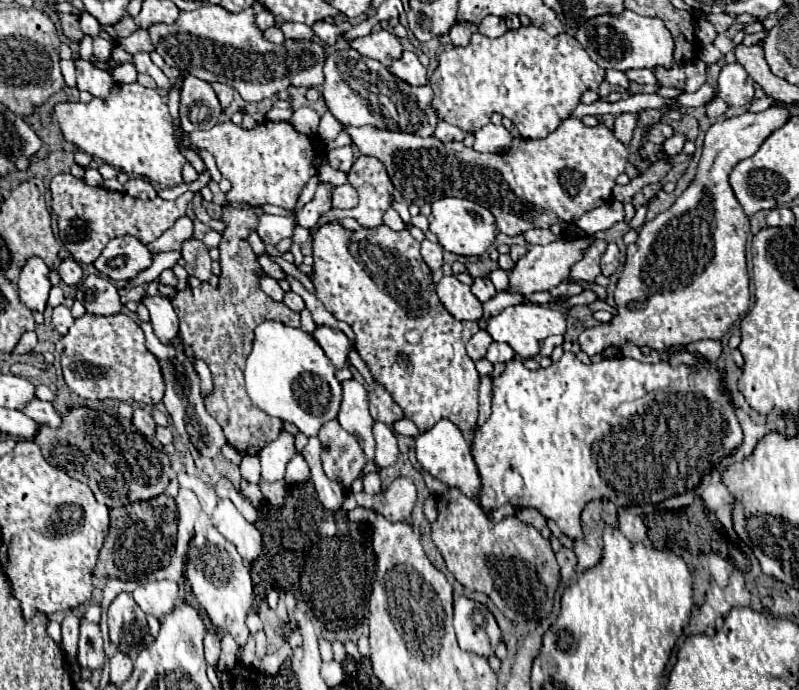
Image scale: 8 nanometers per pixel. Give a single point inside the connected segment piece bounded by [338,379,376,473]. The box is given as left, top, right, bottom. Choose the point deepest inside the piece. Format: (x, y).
(354, 416)

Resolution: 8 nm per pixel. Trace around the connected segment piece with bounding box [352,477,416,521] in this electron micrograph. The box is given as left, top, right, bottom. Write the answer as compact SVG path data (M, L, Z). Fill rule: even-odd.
M398 477L386 491L378 495L360 495L352 507L366 507L392 521L408 521L416 501L416 487L412 479Z

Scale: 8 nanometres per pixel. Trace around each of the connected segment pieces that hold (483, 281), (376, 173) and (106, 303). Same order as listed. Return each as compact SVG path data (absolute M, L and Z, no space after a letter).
M474 277L474 283L472 283L470 289L482 303L496 295L496 289L494 289L494 285L492 285L492 281L488 277Z
M360 155L348 173L350 185L358 191L358 205L354 209L333 209L325 213L325 219L319 219L318 225L344 217L354 217L364 227L382 225L384 211L392 205L392 181L386 173L386 167L376 157Z
M86 275L76 285L76 299L92 315L116 315L122 309L118 289L106 275Z

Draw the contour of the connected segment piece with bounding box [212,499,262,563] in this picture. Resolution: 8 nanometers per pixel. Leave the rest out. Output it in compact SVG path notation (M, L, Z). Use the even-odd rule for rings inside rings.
M220 499L212 513L214 527L238 549L238 553L252 563L262 551L262 533L242 517L230 499Z

